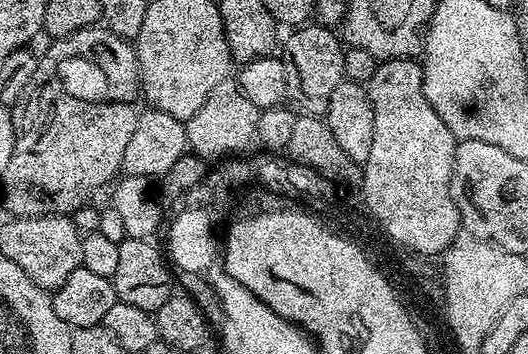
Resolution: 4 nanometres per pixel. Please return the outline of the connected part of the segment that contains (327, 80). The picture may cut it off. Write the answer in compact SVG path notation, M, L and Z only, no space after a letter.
M316 23L296 26L290 33L293 34L283 41L286 53L284 56L287 58L287 83L294 94L297 92L297 101L305 108L302 110L323 115L329 106L331 91L339 87L345 75L345 49L342 38L330 26Z

